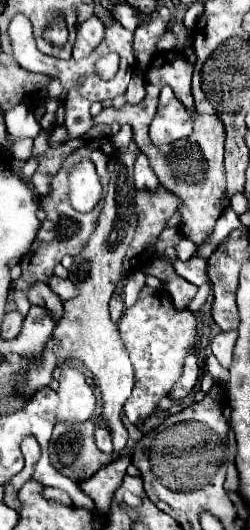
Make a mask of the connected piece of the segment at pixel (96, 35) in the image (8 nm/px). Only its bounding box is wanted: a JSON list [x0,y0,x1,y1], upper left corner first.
[72,16,104,60]

